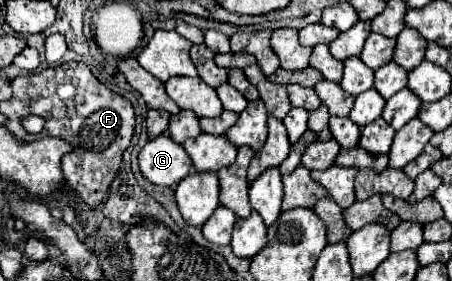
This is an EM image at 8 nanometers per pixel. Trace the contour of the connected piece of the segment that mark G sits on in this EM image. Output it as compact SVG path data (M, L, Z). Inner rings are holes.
M168 134L148 140L138 154L138 166L142 176L146 176L152 184L166 188L176 186L192 170L190 156Z

